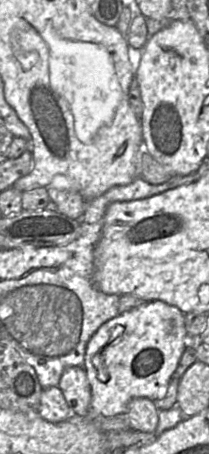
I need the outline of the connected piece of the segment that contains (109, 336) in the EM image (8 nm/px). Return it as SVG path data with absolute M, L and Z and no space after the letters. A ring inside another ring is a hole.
M162 300L145 302L102 324L89 340L83 368L91 387L91 411L111 417L125 412L133 398L162 398L186 349L184 313Z

